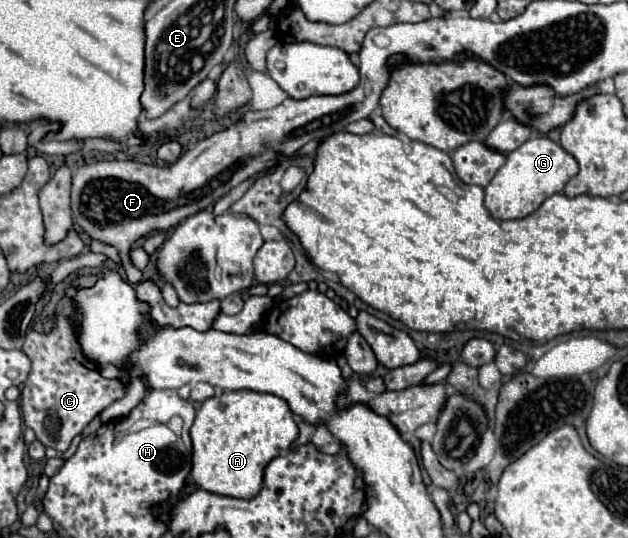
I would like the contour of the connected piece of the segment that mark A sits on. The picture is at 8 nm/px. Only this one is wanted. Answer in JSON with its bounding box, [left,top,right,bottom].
[191,389,299,499]

